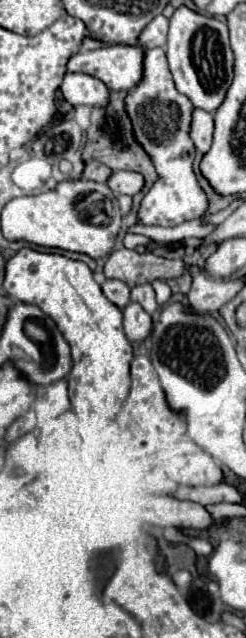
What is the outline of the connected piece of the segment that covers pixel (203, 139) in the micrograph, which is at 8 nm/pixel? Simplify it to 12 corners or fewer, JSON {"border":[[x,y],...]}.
{"border":[[193,112],[191,138],[201,154],[213,142],[213,116]]}

